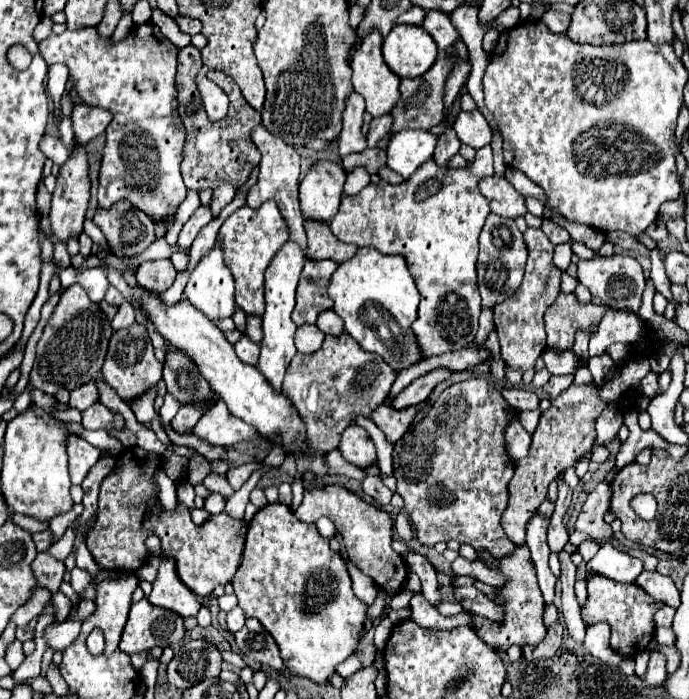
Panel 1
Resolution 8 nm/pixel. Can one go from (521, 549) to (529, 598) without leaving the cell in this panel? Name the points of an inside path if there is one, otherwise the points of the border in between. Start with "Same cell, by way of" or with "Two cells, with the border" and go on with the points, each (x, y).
Same cell, by way of (519, 577)

